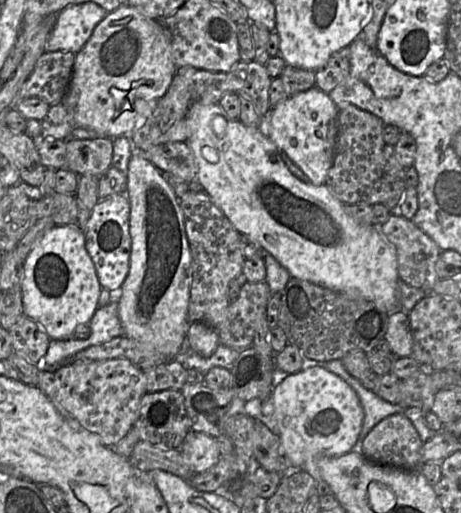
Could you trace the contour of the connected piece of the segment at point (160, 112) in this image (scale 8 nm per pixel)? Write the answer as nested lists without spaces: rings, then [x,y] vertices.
[[[240,60],[228,72],[212,72],[191,66],[178,67],[169,88],[157,101],[151,116],[130,135],[130,140],[134,148],[140,152],[145,152],[166,142],[186,142],[189,138],[186,116],[191,105],[196,101],[218,103],[226,93],[248,97],[254,104],[258,115],[264,116],[271,109],[269,102],[271,81],[272,78],[268,74],[266,65],[262,65],[255,60],[250,62]]]

